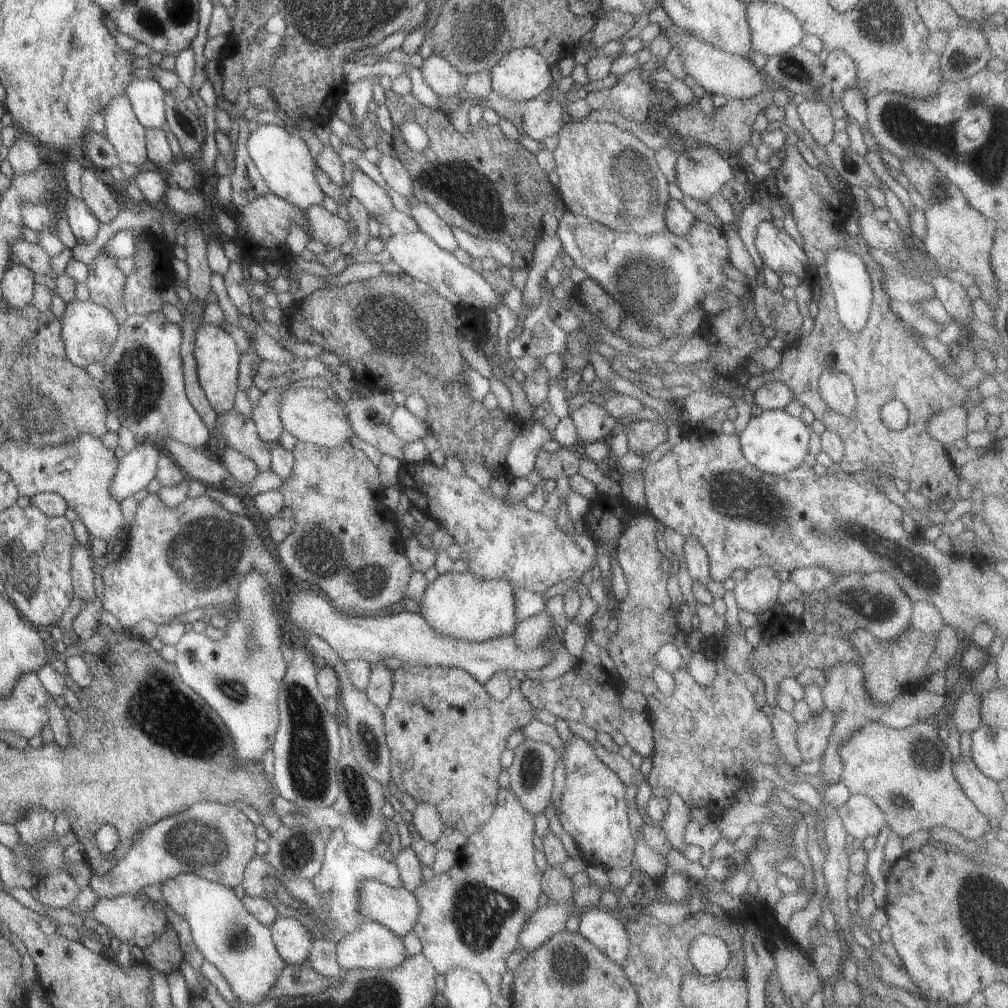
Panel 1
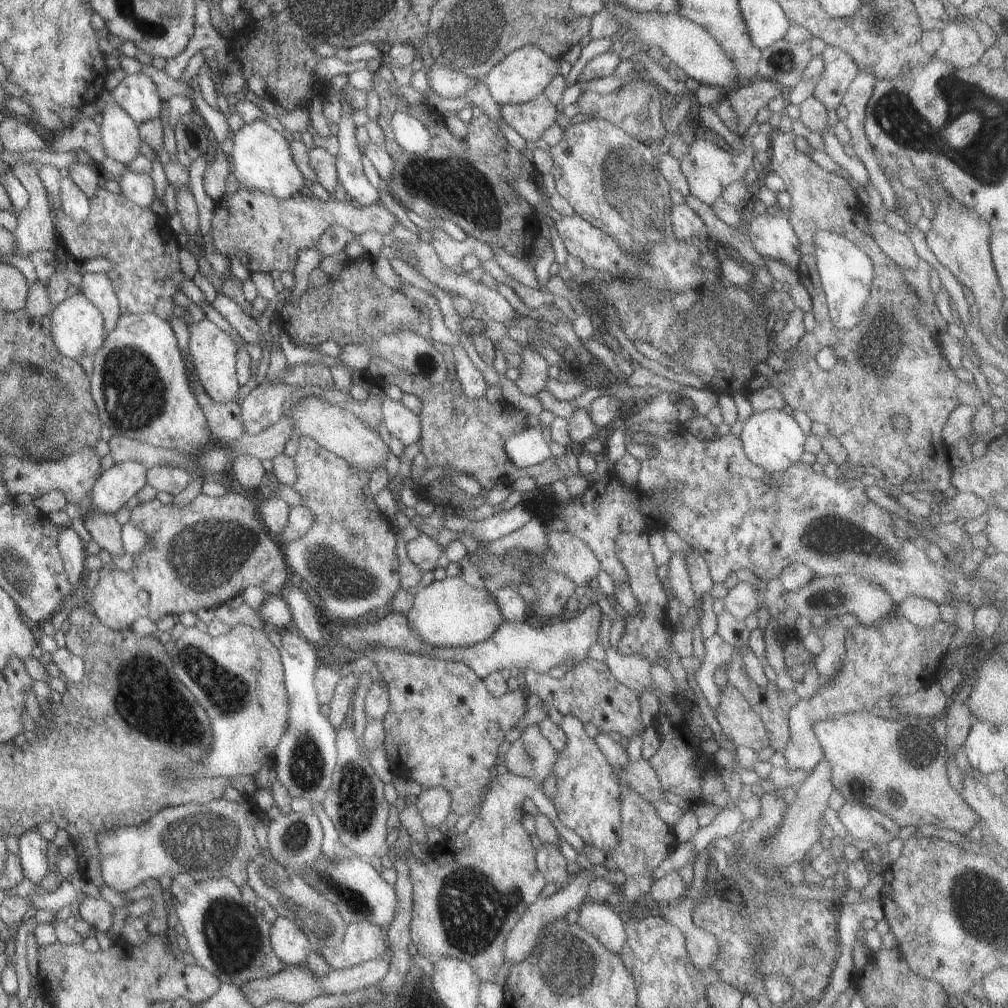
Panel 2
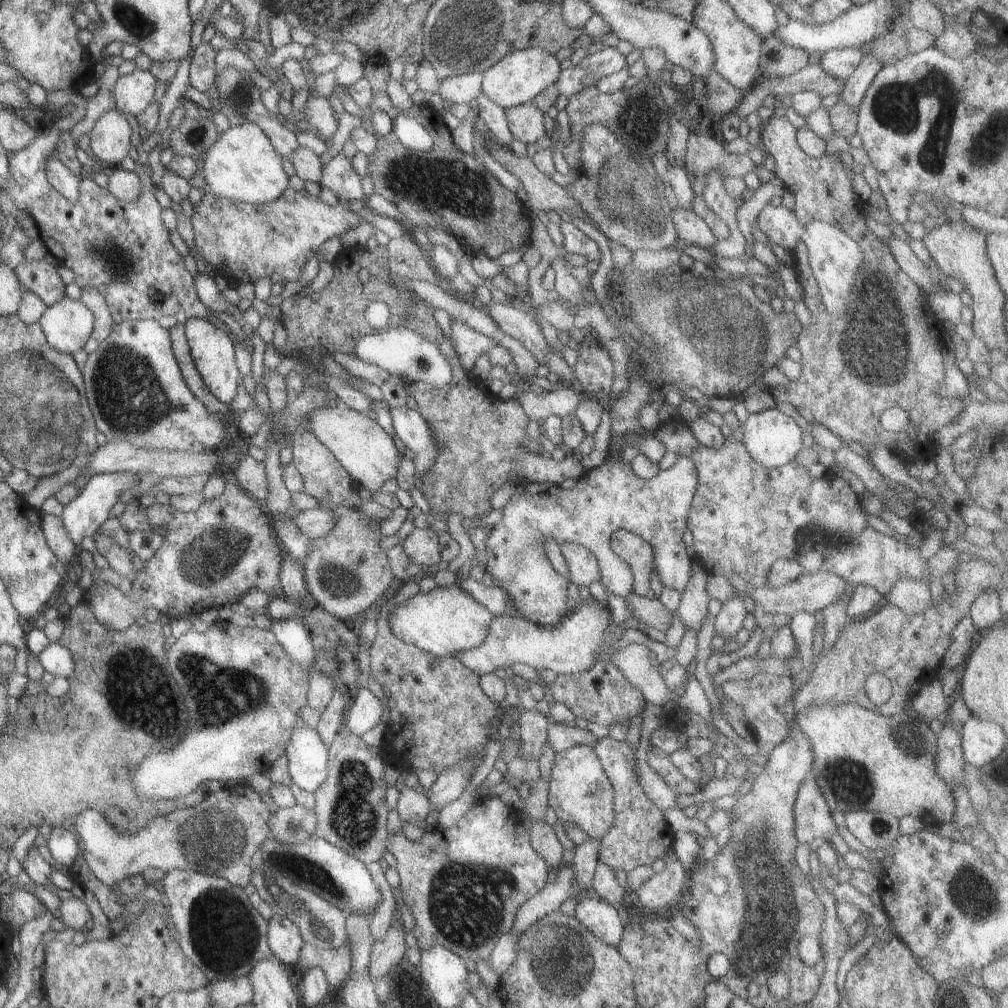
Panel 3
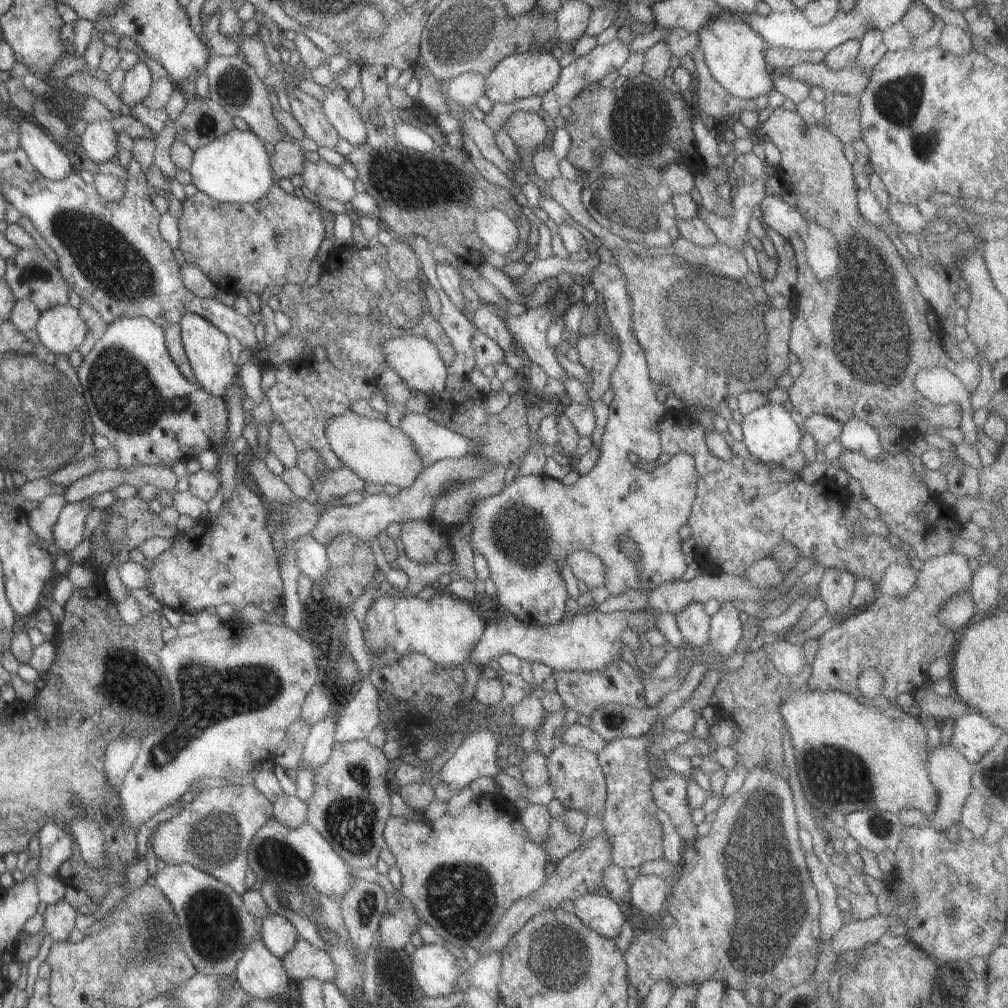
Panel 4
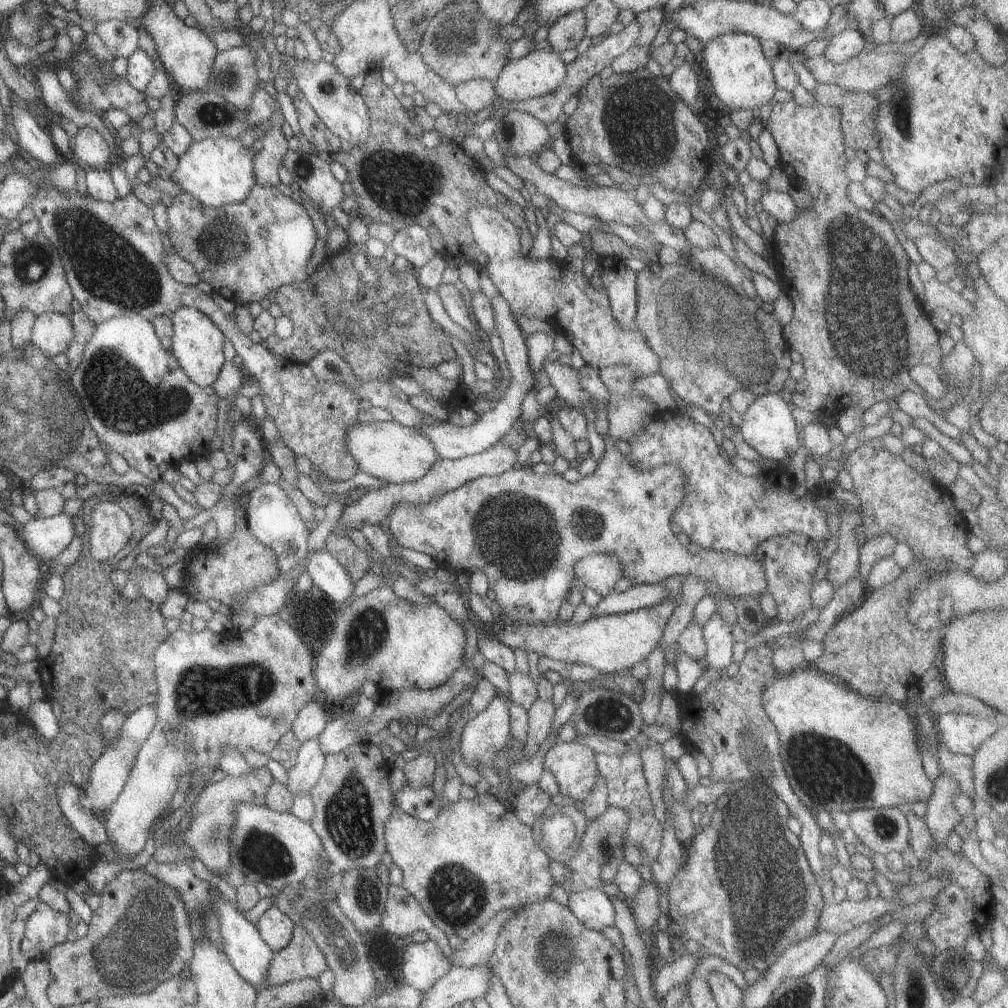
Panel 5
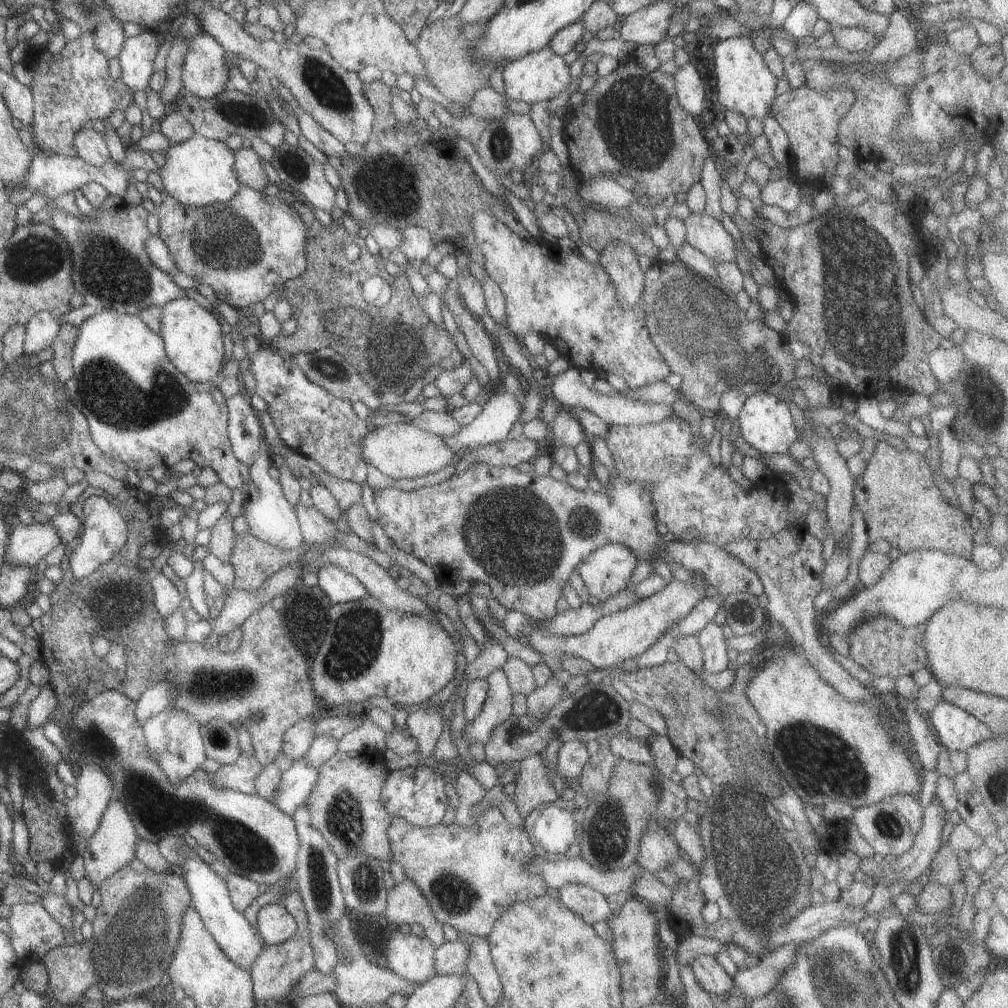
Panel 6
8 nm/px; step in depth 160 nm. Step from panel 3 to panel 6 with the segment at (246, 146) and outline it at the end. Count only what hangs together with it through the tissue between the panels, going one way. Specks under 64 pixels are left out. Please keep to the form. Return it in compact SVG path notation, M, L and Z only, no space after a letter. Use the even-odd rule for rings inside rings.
M193 133L187 140L169 146L165 163L157 173L167 195L183 206L201 208L228 201L238 192L241 185L233 166L234 152L223 141Z

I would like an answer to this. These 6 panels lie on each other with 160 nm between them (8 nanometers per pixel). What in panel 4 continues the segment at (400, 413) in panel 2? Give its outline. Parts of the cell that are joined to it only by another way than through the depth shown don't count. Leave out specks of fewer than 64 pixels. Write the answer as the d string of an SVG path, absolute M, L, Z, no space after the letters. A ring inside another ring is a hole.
M405 412L397 428L412 442L422 470L438 460L476 452L476 441L437 425L423 413Z

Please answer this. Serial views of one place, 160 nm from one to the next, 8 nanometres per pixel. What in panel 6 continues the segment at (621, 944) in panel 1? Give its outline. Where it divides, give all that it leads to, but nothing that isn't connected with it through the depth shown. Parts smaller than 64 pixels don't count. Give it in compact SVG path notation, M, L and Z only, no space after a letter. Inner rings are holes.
M567 883L558 888L558 892L558 899L563 906L566 906L567 910L573 914L580 916L588 925L600 920L607 920L611 915L606 897L591 887Z

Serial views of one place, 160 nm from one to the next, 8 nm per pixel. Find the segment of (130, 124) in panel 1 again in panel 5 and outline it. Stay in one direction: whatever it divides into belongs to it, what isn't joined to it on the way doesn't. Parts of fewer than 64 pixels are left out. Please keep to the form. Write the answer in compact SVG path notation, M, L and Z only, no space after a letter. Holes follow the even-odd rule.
M82 125L68 140L70 158L83 168L107 168L112 150L103 135L91 125Z

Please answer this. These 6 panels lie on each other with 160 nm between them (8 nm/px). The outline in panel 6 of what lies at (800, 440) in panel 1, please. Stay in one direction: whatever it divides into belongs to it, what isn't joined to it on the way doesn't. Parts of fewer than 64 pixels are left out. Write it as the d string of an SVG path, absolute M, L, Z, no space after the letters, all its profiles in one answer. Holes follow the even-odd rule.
M757 392L748 395L736 416L739 424L738 434L751 446L751 448L763 454L785 454L795 442L797 432L793 427L793 420L789 413L790 401L773 393Z

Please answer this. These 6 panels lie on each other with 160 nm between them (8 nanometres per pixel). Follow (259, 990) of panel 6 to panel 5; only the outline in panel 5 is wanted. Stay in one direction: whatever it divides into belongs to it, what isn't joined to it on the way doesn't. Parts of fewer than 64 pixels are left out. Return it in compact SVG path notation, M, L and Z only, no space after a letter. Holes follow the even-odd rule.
M297 924L293 927L289 944L274 952L264 984L272 987L295 979L316 979L325 967L323 953L308 932Z

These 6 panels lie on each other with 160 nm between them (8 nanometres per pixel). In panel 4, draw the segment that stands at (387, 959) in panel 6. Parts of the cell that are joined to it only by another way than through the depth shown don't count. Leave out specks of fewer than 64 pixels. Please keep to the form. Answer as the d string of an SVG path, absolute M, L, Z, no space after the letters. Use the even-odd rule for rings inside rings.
M422 943L411 954L411 974L425 997L449 996L462 972L452 950L441 944Z

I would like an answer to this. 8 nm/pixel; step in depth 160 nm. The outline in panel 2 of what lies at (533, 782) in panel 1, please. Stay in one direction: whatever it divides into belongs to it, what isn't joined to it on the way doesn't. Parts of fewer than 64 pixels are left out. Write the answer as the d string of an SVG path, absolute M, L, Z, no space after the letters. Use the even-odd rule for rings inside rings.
M528 724L521 735L503 755L502 764L508 772L524 778L531 778L537 785L552 774L555 754L549 742L539 733L538 724Z

